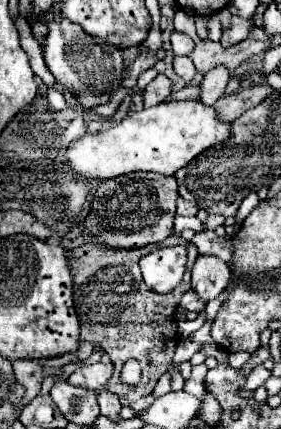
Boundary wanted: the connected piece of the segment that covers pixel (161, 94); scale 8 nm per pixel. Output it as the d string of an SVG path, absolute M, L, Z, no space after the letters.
M157 75L143 91L143 105L155 107L171 95L171 81L165 75Z

